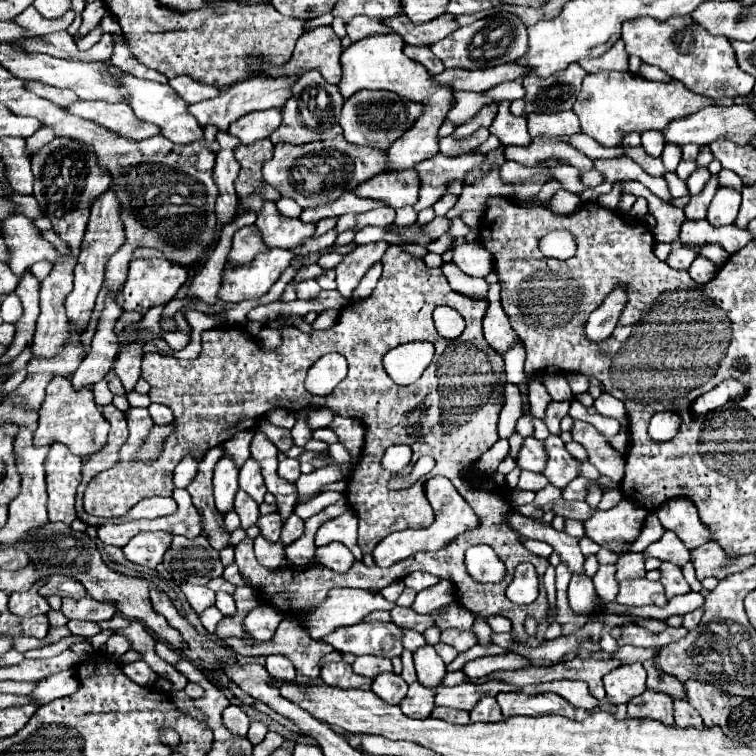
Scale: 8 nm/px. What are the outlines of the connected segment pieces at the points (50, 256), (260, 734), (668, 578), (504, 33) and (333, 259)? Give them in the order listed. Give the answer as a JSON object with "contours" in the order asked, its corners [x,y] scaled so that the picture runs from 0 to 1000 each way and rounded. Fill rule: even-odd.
{"contours":[[[[19,283],[5,291],[5,317],[13,331],[13,354],[24,368],[29,368],[34,354],[40,354],[45,347],[63,344],[74,349],[79,341],[85,341],[69,323],[53,315],[53,304],[29,283]]],[[[333,955],[331,966],[328,966],[328,979],[339,987],[339,984],[344,984],[349,979],[352,968],[354,968],[354,963],[347,955]]],[[[876,743],[873,749],[873,757],[876,757],[876,775],[878,775],[878,783],[881,783],[881,791],[886,794],[889,788],[897,788],[897,786],[907,786],[913,783],[913,775],[910,770],[905,767],[902,762],[902,754],[886,743]]],[[[661,16],[638,26],[630,26],[622,34],[611,34],[587,53],[569,58],[569,66],[587,82],[590,90],[614,90],[614,93],[635,93],[651,90],[664,82],[680,82],[690,77],[698,66],[698,42],[696,34],[680,19]]],[[[434,333],[434,336],[426,336],[423,339],[423,347],[418,347],[421,352],[426,354],[444,354],[447,347],[455,341],[455,336],[447,336],[447,333]]]]}

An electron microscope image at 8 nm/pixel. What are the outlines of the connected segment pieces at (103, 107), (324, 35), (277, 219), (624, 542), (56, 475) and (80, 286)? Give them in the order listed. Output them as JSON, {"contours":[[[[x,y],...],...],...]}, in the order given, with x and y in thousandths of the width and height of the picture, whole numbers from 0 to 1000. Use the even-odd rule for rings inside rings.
{"contours":[[[[98,135],[95,140],[87,143],[93,151],[122,159],[169,185],[190,185],[190,183],[201,183],[206,177],[212,177],[209,167],[201,167],[198,161],[190,161],[185,156],[180,156],[180,151],[172,146],[169,138],[156,135],[156,138],[146,138],[146,135]]],[[[423,34],[397,48],[397,56],[392,56],[392,71],[386,71],[386,82],[376,87],[349,87],[347,77],[328,74],[328,85],[336,87],[341,95],[352,95],[357,101],[421,93],[431,108],[447,111],[452,101],[450,71],[452,71],[450,50],[442,45],[439,34]]],[[[352,267],[341,283],[339,299],[347,307],[347,315],[354,328],[381,328],[386,331],[402,315],[415,312],[418,296],[402,296],[397,288],[376,288],[368,283],[362,267]]],[[[823,659],[823,664],[810,675],[786,675],[786,683],[772,690],[775,709],[815,733],[831,730],[831,720],[844,712],[857,680],[854,672],[841,669],[841,664]]],[[[71,587],[58,619],[63,643],[63,685],[66,690],[85,690],[93,696],[101,688],[98,659],[108,635],[108,608],[101,606],[85,587]]],[[[146,246],[138,257],[132,257],[132,262],[127,262],[127,267],[122,267],[116,304],[108,315],[106,339],[98,357],[98,384],[87,394],[87,415],[90,415],[90,423],[101,431],[101,437],[108,437],[116,431],[127,392],[138,373],[140,347],[164,323],[164,317],[167,317],[167,310],[164,310],[164,296],[159,294],[159,267],[153,262],[153,254]]]]}

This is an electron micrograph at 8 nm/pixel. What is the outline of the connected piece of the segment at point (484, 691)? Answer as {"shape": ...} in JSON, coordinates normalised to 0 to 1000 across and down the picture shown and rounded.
{"shape":[[[646,899],[640,905],[614,902],[598,910],[579,907],[577,910],[577,934],[624,939],[624,934],[630,934],[630,929],[646,918],[656,921],[661,915],[688,915],[688,913],[690,913],[688,907],[672,907],[669,902],[656,902],[656,899]]]}

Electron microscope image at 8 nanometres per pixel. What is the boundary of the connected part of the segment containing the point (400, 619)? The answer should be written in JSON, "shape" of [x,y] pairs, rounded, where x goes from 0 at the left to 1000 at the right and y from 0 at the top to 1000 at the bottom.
{"shape":[[[524,802],[516,810],[516,815],[519,815],[519,823],[524,828],[529,828],[529,831],[548,831],[553,836],[561,836],[563,831],[571,828],[571,815],[569,812],[558,815],[553,810],[548,810],[545,804],[529,804],[529,802]]]}

